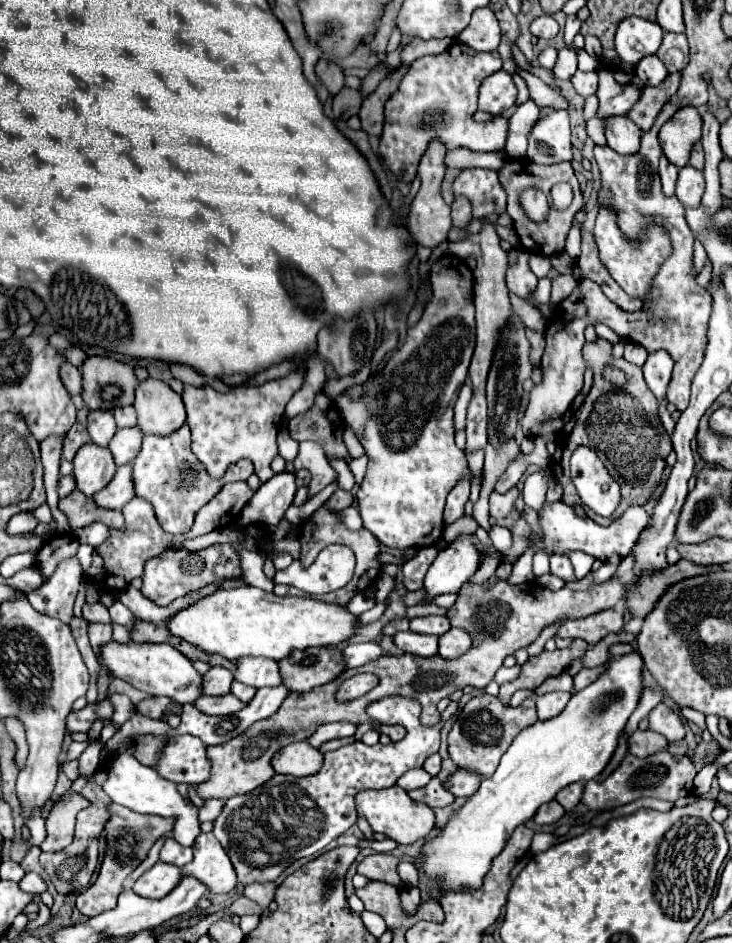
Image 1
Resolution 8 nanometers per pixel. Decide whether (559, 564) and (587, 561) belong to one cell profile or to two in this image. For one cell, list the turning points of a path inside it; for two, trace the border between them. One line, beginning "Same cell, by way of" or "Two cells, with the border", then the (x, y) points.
Two cells, with the border (567, 555), (568, 558), (571, 560), (572, 566), (574, 567), (575, 581)

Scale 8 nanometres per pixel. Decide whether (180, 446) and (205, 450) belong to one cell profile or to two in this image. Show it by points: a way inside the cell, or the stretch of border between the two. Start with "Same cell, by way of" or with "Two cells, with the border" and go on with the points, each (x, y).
Two cells, with the border (186, 423), (188, 423), (188, 426), (191, 430), (192, 452), (195, 454), (195, 457), (204, 465), (206, 472), (212, 477)

